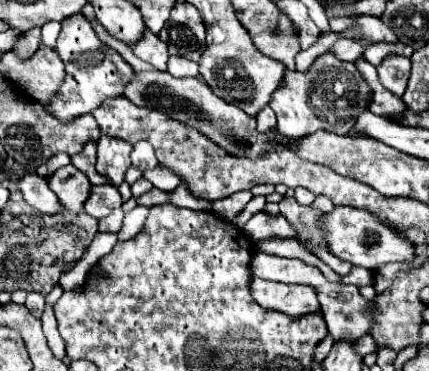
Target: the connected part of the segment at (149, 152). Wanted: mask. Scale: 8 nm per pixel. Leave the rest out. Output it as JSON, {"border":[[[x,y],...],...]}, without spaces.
{"border":[[[141,141],[133,147],[133,153],[131,153],[131,161],[135,167],[139,167],[141,171],[145,169],[155,169],[157,167],[157,157],[153,153],[153,147],[147,143],[147,141]]]}

